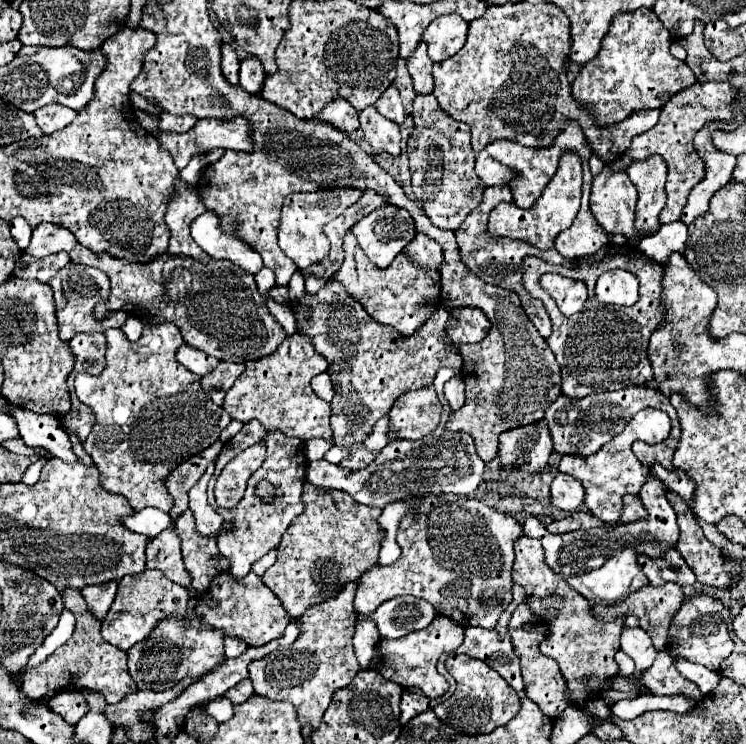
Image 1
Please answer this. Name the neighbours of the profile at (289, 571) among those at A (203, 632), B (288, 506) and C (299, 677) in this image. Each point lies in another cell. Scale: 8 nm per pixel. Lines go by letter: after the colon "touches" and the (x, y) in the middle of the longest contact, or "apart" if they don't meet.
A: apart
B: touches (296, 517)
C: touches (328, 598)

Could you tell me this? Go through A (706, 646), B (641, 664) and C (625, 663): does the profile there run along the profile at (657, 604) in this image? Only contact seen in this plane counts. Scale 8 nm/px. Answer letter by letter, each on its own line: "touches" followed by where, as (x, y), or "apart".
A: touches (670, 623)
B: touches (649, 637)
C: apart

